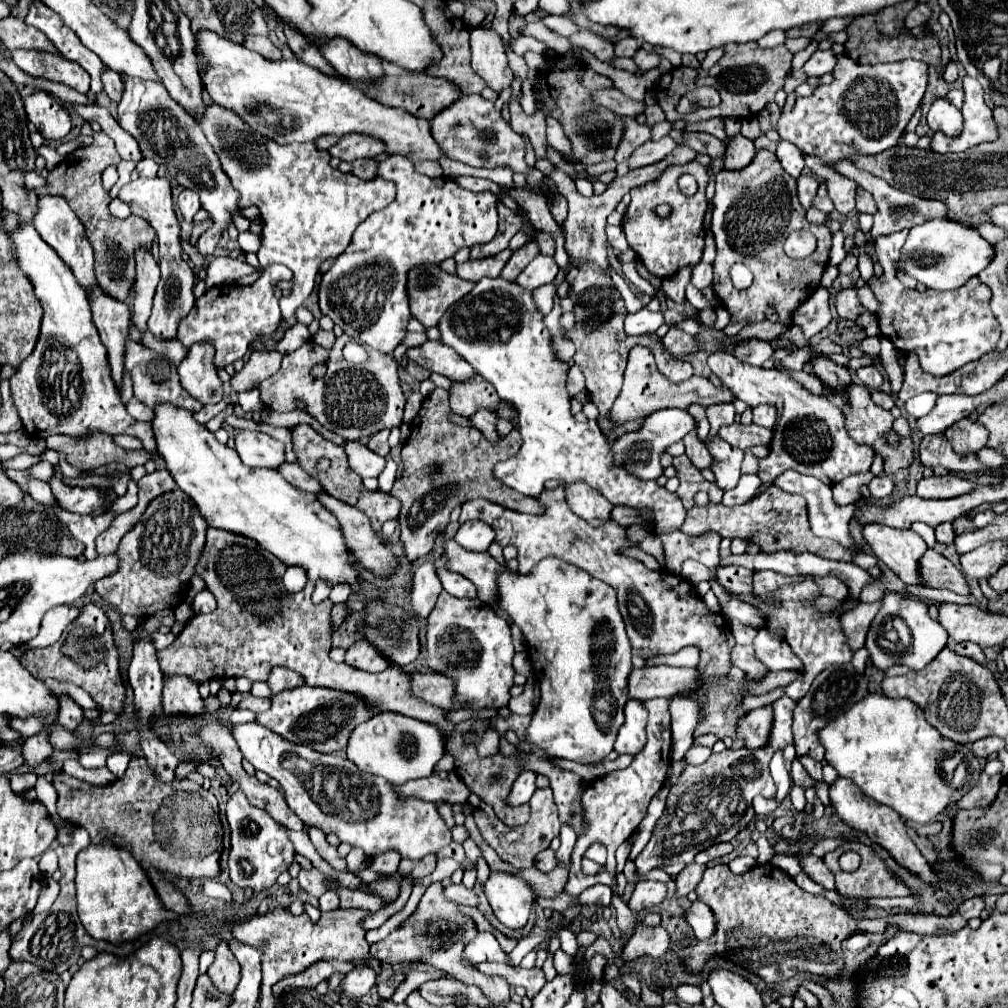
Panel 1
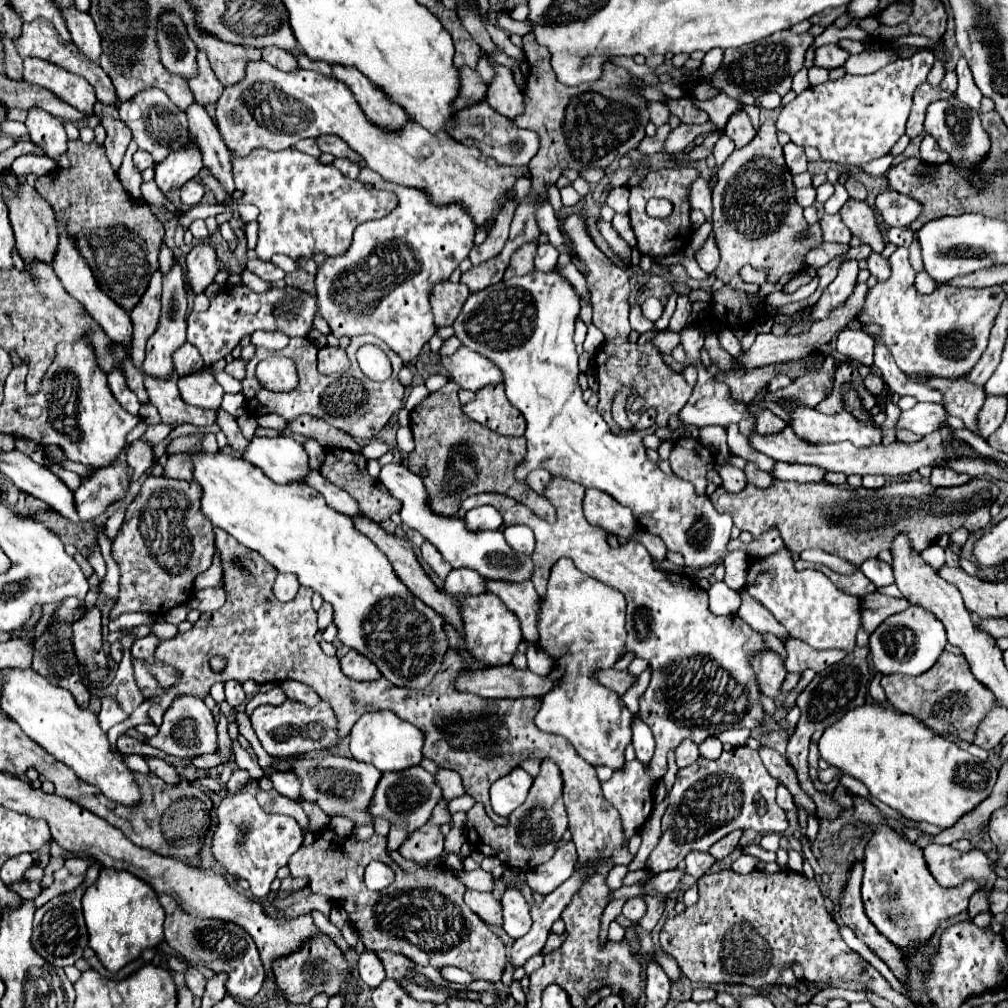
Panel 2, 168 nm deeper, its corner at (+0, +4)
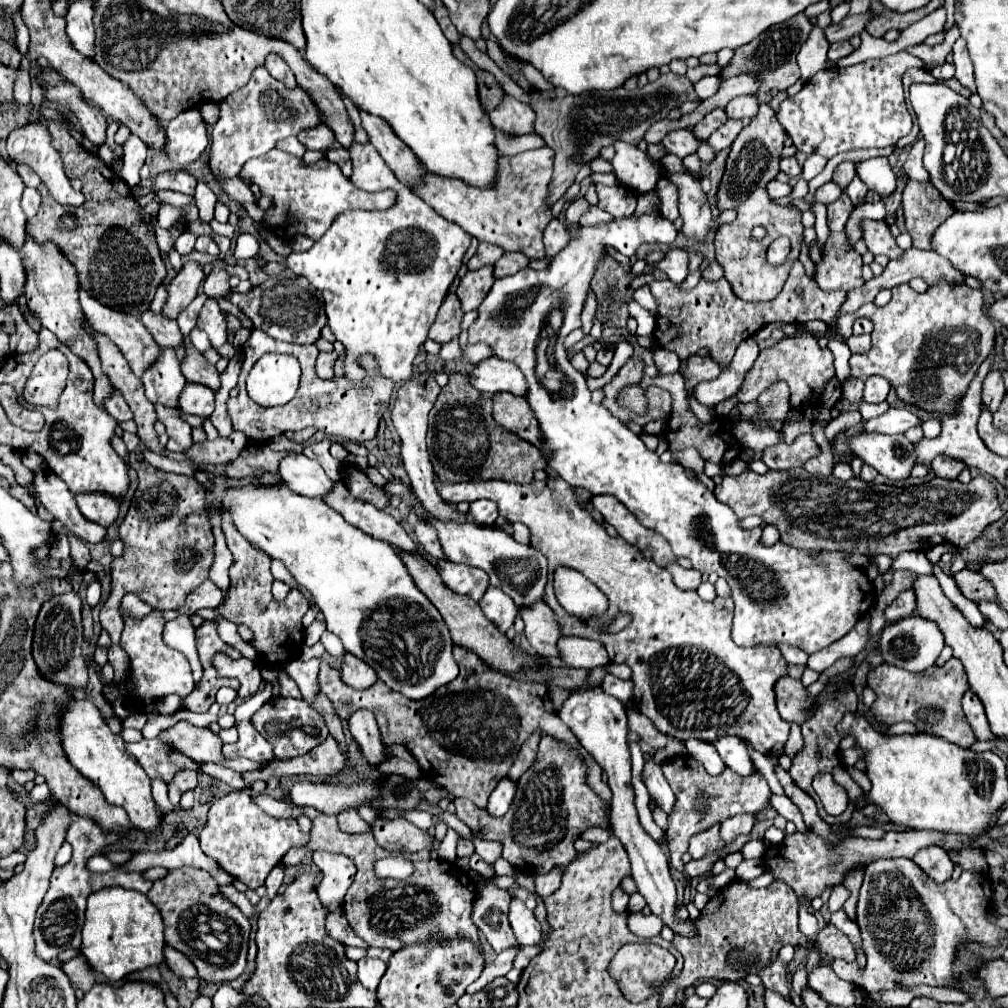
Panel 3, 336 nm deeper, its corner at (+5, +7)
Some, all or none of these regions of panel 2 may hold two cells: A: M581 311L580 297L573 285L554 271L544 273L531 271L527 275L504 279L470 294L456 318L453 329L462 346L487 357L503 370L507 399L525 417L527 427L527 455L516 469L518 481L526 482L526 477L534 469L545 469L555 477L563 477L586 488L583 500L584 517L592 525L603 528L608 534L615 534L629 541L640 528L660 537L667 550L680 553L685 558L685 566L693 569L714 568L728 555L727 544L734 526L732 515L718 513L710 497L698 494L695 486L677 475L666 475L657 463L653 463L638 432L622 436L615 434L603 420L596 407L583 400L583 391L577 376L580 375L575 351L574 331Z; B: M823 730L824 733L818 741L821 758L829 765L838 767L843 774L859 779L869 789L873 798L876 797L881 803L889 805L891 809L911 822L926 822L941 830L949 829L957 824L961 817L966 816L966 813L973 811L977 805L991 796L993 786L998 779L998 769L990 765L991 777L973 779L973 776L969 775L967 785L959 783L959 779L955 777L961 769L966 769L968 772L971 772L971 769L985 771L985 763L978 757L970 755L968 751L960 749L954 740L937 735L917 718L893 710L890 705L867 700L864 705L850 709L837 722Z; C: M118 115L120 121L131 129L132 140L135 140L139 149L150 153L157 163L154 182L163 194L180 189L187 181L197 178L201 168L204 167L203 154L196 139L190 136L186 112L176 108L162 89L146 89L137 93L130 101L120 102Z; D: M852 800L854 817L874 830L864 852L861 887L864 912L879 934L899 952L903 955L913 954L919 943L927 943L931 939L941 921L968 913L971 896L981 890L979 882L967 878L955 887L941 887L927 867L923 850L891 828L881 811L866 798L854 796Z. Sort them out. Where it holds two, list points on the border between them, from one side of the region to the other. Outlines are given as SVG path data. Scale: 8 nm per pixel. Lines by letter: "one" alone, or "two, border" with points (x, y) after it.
A: two, border (586, 489), (594, 487), (610, 494), (630, 510), (641, 526)
B: one
C: two, border (190, 136), (188, 141), (172, 149), (157, 164)
D: one

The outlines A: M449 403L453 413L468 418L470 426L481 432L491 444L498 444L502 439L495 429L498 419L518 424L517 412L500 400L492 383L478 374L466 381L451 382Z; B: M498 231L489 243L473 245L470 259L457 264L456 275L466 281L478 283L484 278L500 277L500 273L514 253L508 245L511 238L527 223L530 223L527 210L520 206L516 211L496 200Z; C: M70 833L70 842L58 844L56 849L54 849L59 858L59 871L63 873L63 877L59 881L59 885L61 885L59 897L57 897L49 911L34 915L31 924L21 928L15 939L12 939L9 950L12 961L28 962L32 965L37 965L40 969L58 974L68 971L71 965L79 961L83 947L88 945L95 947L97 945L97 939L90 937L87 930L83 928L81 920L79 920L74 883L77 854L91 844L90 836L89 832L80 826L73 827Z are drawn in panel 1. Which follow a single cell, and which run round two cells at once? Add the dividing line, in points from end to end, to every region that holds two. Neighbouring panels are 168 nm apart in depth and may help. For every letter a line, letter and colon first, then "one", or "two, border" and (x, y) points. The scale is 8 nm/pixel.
A: two, border (468, 418), (478, 408), (484, 407), (494, 408), (499, 418)
B: two, border (507, 248), (490, 256), (470, 258)
C: one

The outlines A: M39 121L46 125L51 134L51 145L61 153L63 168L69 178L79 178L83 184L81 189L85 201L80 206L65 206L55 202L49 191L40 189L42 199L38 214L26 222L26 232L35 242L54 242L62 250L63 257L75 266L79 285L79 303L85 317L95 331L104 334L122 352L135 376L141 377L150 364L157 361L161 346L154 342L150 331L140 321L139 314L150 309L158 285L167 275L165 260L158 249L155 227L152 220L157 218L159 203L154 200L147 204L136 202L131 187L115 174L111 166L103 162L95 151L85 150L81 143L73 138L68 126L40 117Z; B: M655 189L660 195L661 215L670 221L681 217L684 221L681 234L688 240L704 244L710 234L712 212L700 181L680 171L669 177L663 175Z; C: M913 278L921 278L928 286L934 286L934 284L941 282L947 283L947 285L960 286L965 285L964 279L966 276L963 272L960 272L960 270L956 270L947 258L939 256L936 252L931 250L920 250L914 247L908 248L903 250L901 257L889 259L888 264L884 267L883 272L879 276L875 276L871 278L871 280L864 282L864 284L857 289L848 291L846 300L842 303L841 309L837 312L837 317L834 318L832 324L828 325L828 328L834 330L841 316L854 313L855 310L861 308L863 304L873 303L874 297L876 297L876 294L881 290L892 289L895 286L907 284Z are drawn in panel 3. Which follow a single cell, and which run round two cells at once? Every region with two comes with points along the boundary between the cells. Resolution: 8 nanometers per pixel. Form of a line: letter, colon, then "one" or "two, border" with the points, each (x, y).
A: two, border (79, 287), (102, 304), (122, 312), (133, 313), (138, 317)
B: two, border (669, 177), (678, 189), (678, 213), (680, 216)
C: one

